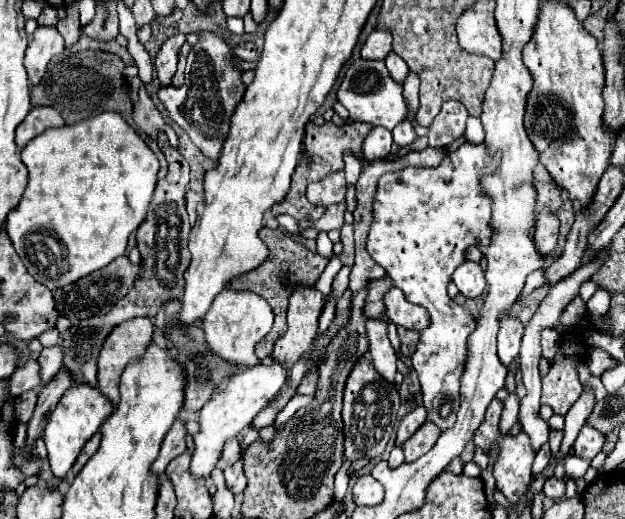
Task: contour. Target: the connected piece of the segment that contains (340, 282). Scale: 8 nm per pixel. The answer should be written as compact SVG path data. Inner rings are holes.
M343 266L343 268L339 270L339 274L333 278L333 290L331 290L331 296L333 296L333 298L339 298L339 296L349 288L349 272L351 272L351 270Z

